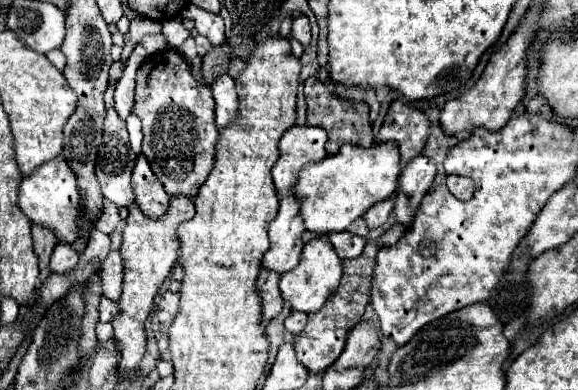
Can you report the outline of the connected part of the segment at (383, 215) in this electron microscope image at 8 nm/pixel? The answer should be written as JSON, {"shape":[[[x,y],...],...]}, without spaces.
{"shape":[[[389,198],[389,200],[385,200],[385,202],[379,202],[377,206],[371,206],[371,208],[363,214],[363,220],[367,222],[367,226],[369,226],[371,230],[375,230],[375,228],[383,226],[383,224],[389,220],[391,210],[393,210],[393,200]]]}

